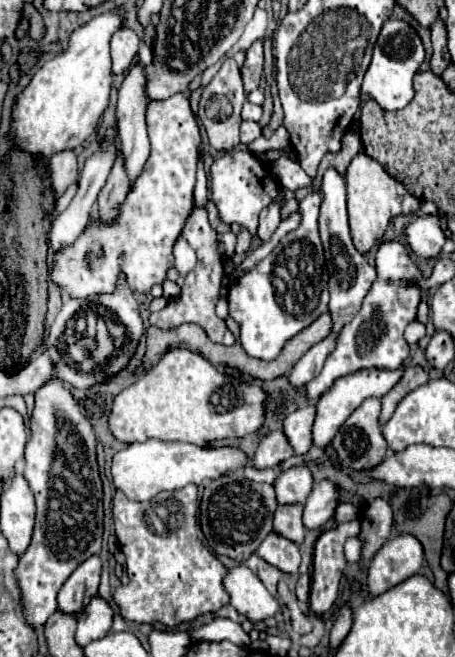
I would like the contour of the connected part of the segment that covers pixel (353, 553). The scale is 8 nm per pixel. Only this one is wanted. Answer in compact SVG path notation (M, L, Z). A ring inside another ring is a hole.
M351 537L345 543L345 557L349 563L361 563L361 549L363 549L363 541L359 537Z

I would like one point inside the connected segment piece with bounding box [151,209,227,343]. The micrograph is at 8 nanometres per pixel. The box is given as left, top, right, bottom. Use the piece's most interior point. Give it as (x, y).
(200, 292)

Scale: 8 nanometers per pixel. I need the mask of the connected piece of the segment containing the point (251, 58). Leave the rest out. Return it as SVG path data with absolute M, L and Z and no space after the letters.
M255 41L247 49L247 57L241 67L241 75L243 75L243 83L245 83L247 93L259 87L261 77L263 77L263 41Z

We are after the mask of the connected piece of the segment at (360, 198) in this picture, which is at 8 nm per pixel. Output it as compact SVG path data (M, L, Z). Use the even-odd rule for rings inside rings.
M365 153L353 157L351 165L347 167L345 181L347 181L347 213L351 237L361 255L369 253L379 243L391 217L413 215L419 209L419 201L401 183L395 183L395 179L391 179L387 171L383 171L383 167Z

